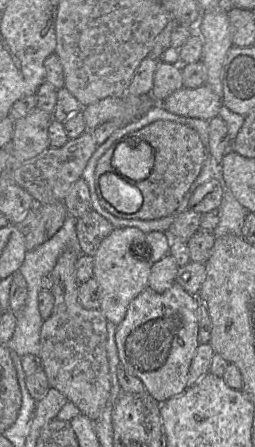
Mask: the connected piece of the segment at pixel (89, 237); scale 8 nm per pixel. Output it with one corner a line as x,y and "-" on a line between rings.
92,209
76,219
76,234
80,249
88,256
95,256
101,241
113,230
113,225

